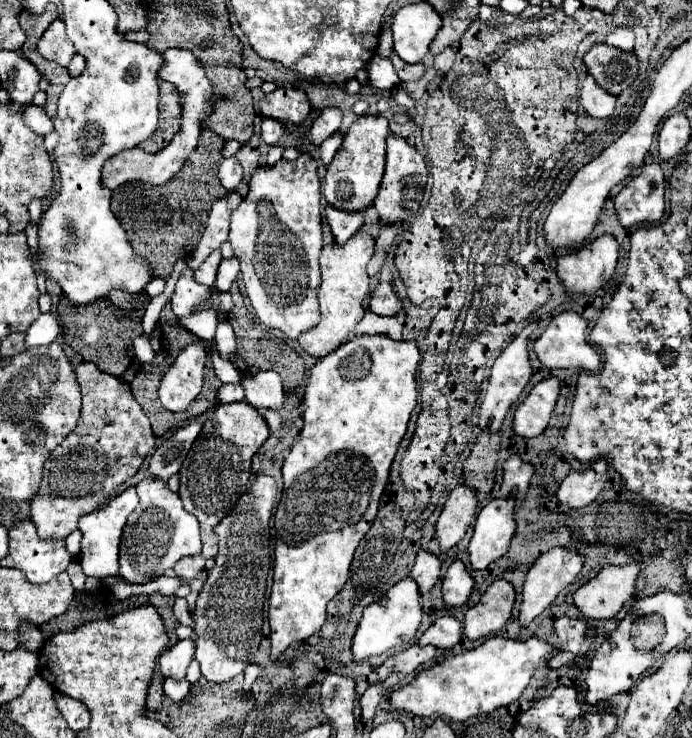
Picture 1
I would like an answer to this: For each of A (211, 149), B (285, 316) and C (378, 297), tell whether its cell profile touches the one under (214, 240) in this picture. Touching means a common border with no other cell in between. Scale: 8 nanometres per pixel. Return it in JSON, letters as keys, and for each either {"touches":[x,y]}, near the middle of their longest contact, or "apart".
{"A":{"touches":[204,226]},"B":{"touches":[229,219]},"C":"apart"}

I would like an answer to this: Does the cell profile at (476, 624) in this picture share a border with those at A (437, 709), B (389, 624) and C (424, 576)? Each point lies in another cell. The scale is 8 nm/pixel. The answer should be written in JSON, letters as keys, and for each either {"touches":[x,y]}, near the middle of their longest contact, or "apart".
{"A":{"touches":[493,634]},"B":"apart","C":"apart"}

